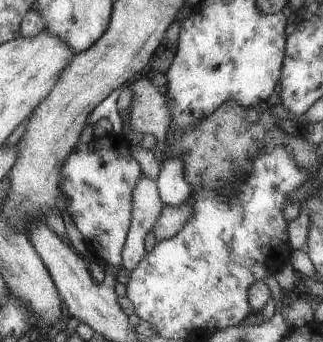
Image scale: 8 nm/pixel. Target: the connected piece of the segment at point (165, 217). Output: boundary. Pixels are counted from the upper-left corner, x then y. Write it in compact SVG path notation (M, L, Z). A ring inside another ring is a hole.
M189 197L185 203L178 205L164 205L164 211L157 223L153 225L153 233L158 240L166 240L180 233L184 229L185 223L193 219L193 211L196 210L193 197Z

